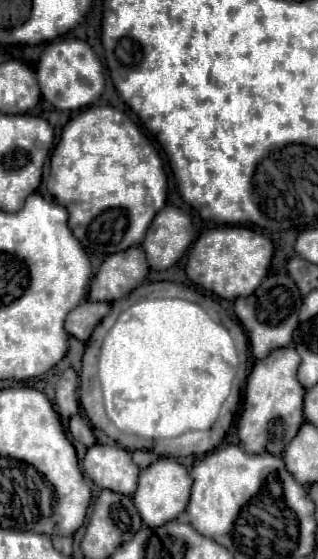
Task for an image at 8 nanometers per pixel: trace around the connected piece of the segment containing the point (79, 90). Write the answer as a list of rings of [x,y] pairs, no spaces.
[[[62,39],[50,43],[38,61],[38,83],[42,97],[60,111],[74,111],[92,105],[104,91],[104,79],[100,75],[102,65],[92,47],[80,39]]]

